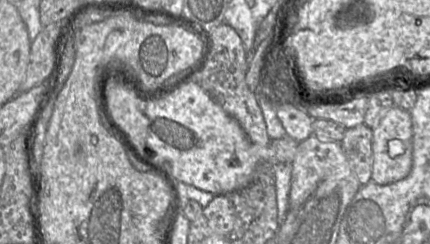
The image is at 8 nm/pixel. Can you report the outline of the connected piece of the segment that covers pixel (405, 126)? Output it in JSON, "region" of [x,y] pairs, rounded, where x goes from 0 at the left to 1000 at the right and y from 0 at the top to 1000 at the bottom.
{"region":[[[916,434],[867,533],[863,742],[893,758],[947,725],[960,664],[960,545],[953,459]]]}

